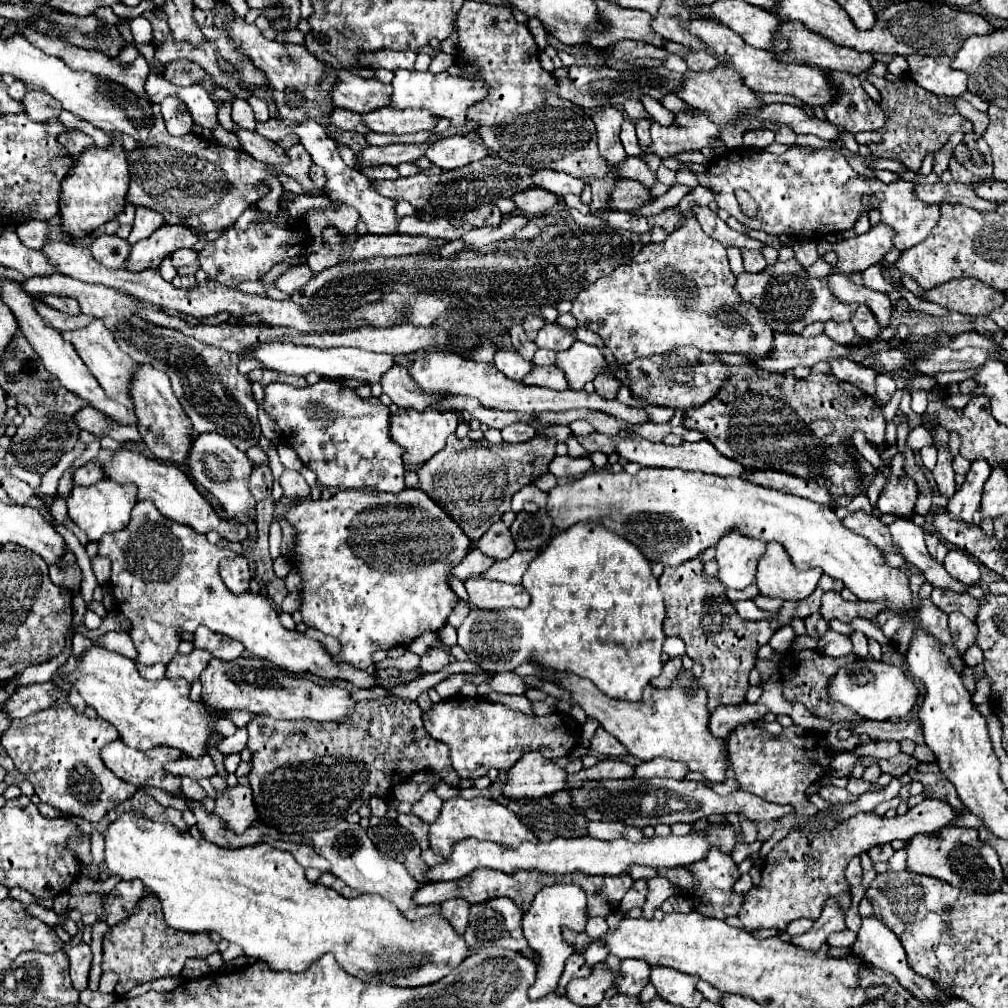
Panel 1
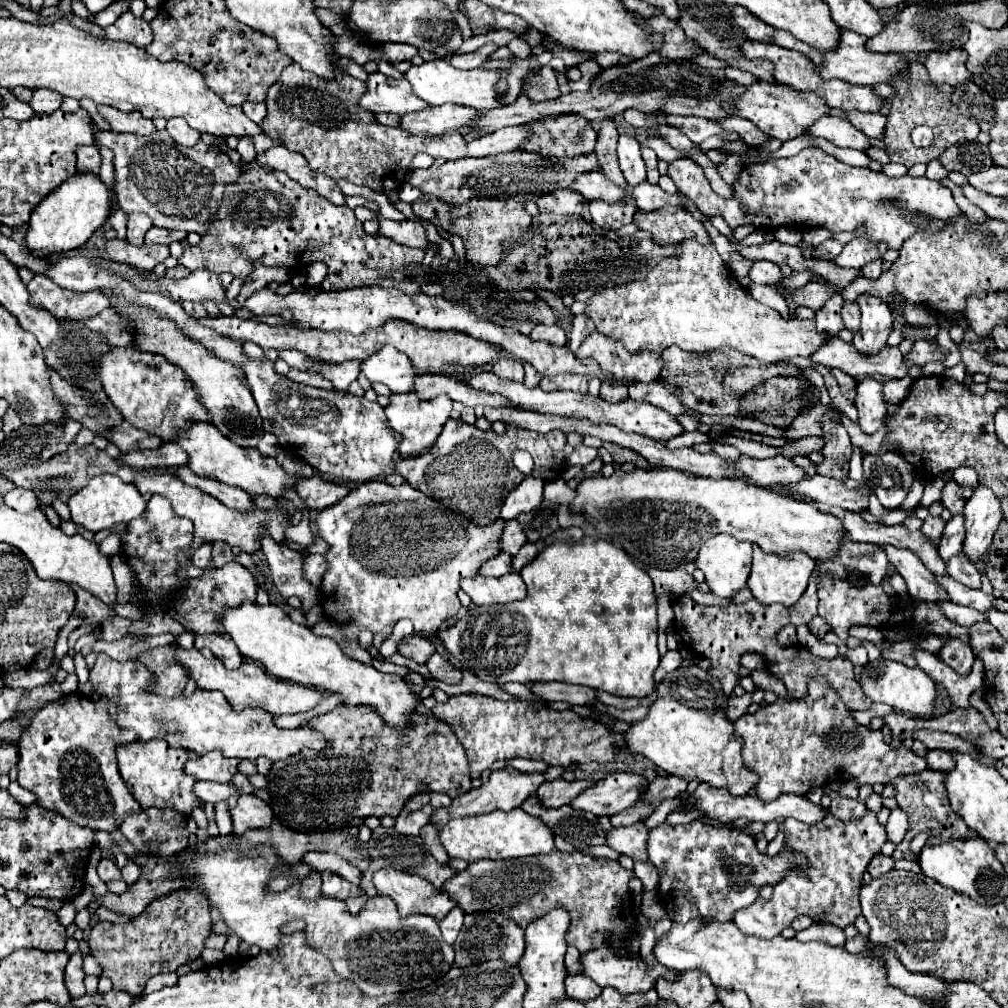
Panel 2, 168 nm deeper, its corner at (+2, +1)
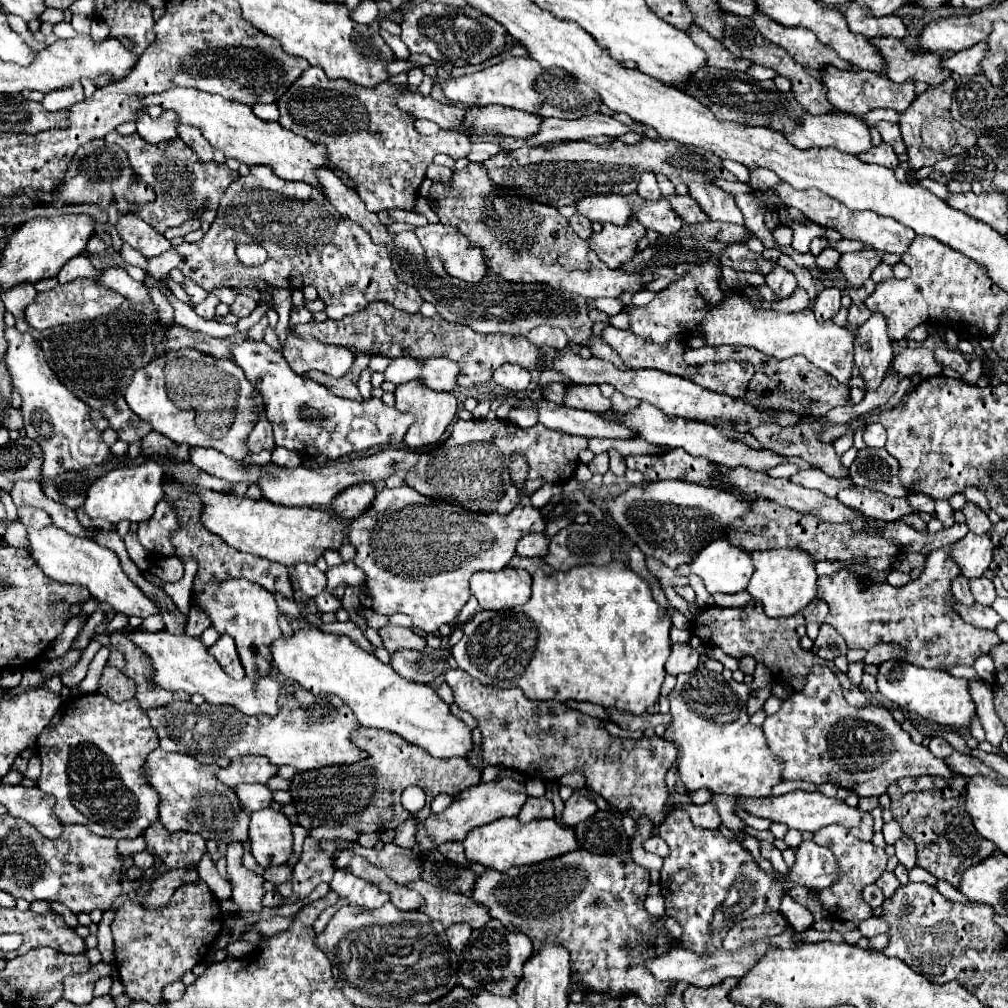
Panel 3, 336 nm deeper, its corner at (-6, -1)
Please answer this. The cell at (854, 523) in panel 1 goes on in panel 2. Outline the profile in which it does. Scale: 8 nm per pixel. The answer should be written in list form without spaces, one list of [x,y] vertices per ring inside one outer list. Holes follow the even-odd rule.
[[[891,545],[883,547],[889,555],[889,563],[897,569],[897,573],[903,575],[907,583],[907,593],[911,599],[925,599],[925,601],[949,601],[949,595],[937,587],[937,581],[933,579],[933,573],[927,571],[927,567],[921,563],[921,559],[905,549],[897,549]]]

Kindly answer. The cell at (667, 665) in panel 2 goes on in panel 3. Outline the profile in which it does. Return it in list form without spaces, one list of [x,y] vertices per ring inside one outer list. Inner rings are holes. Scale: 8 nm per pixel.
[[[677,643],[671,647],[671,655],[665,663],[665,671],[669,675],[691,673],[699,665],[699,653],[695,653],[689,643]]]

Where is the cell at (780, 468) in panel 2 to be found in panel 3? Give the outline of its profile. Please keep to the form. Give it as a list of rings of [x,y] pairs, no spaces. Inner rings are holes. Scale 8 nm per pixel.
[[[807,469],[807,471],[799,471],[797,475],[791,477],[793,483],[803,485],[803,487],[811,487],[811,489],[819,489],[829,497],[835,497],[841,489],[853,485],[851,481],[833,481],[833,477],[827,477],[825,473],[821,473],[819,469]]]

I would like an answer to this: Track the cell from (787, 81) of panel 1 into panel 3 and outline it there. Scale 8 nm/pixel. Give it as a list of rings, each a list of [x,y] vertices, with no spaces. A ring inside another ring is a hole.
[[[827,65],[827,67],[823,67],[817,73],[817,77],[819,77],[819,81],[825,87],[825,93],[827,93],[829,103],[837,111],[851,113],[851,115],[857,115],[857,117],[865,115],[867,111],[879,109],[879,107],[881,109],[893,109],[893,111],[901,113],[915,99],[913,81],[895,83],[895,81],[889,81],[889,77],[881,77],[879,73],[873,73],[873,71],[857,71],[857,73],[853,73],[853,71],[839,71],[833,65]]]

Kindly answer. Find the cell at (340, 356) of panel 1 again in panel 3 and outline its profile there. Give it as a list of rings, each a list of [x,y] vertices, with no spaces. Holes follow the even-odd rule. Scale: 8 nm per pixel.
[[[395,357],[385,371],[385,381],[395,385],[419,381],[435,391],[453,391],[457,375],[457,365],[443,357],[431,357],[425,361],[415,357]]]

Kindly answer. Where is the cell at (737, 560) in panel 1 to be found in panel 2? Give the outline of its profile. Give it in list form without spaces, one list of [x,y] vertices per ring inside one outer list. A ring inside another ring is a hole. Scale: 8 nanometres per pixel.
[[[715,535],[703,543],[695,567],[703,571],[705,583],[719,597],[733,597],[747,585],[751,571],[751,545],[729,535]]]

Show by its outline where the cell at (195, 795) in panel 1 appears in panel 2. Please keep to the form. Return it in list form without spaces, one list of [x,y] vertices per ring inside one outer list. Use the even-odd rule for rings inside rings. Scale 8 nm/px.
[[[199,781],[195,785],[195,795],[203,801],[203,803],[219,803],[219,801],[227,801],[233,793],[237,791],[237,787],[233,783],[213,783],[213,781]]]

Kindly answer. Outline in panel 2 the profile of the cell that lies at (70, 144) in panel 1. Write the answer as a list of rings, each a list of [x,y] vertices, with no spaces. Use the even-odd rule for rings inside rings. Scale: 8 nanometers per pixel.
[[[81,145],[77,147],[77,171],[79,173],[99,173],[101,155],[97,145]]]

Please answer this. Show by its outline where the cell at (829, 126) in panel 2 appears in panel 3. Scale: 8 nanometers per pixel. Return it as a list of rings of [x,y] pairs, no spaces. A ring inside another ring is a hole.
[[[881,141],[879,145],[873,145],[871,151],[867,151],[867,153],[859,153],[857,159],[863,161],[863,163],[877,163],[877,165],[883,165],[883,167],[889,167],[889,169],[899,165],[895,151],[885,141]]]

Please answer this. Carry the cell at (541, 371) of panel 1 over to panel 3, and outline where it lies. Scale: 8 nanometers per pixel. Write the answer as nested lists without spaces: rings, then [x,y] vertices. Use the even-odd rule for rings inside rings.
[[[567,385],[563,401],[569,407],[589,409],[595,413],[605,413],[611,409],[611,401],[601,395],[597,385]]]

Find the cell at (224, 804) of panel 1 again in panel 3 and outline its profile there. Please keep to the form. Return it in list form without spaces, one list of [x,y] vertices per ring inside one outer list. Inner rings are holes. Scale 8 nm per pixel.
[[[271,807],[251,815],[249,825],[251,853],[261,867],[283,865],[293,851],[289,819]]]

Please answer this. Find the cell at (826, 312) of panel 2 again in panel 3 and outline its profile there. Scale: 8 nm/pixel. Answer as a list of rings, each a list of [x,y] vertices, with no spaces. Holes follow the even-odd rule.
[[[833,287],[833,289],[823,289],[823,291],[817,295],[817,301],[815,301],[813,311],[815,311],[817,321],[823,323],[823,321],[833,319],[833,317],[837,315],[839,307],[841,307],[841,291]]]

